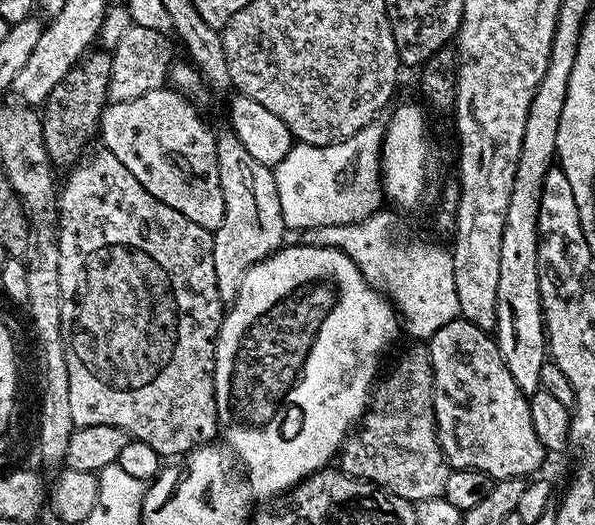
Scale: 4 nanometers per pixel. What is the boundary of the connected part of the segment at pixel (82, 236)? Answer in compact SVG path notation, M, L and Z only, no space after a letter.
M99 147L95 156L86 154L69 169L66 185L58 194L58 249L60 250L60 294L62 295L62 338L66 341L68 362L68 399L72 405L72 418L77 427L120 426L135 440L148 442L159 456L185 457L186 453L202 444L209 444L219 435L218 411L214 397L214 351L218 331L224 315L223 301L218 299L216 262L212 262L214 234L211 229L196 226L180 210L168 206L165 200L152 198L136 178L106 148Z

